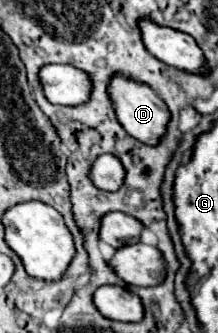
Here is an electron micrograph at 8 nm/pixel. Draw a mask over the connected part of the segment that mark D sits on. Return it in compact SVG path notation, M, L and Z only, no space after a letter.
M115 77L109 87L109 97L113 101L119 123L125 127L125 131L129 135L133 135L137 141L141 141L145 145L157 145L161 141L161 137L167 131L167 123L171 119L171 113L167 109L165 101L159 99L149 85L141 85L133 79L127 79L127 77Z

